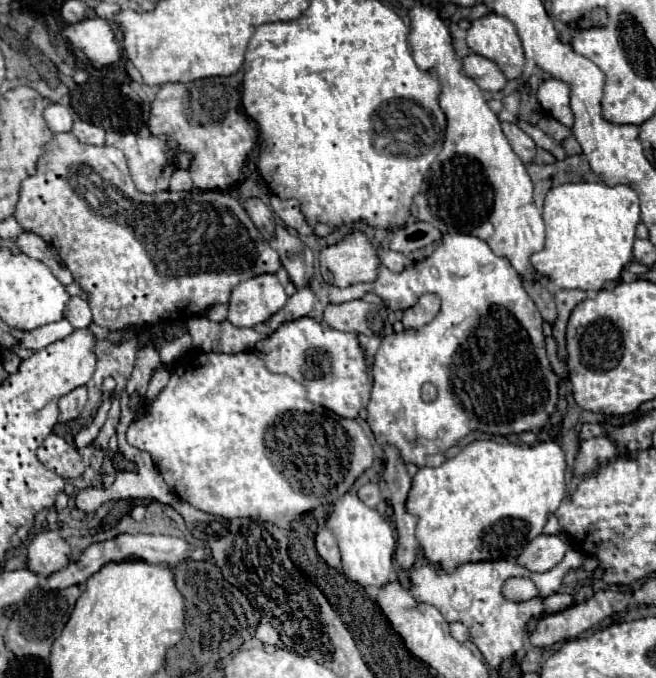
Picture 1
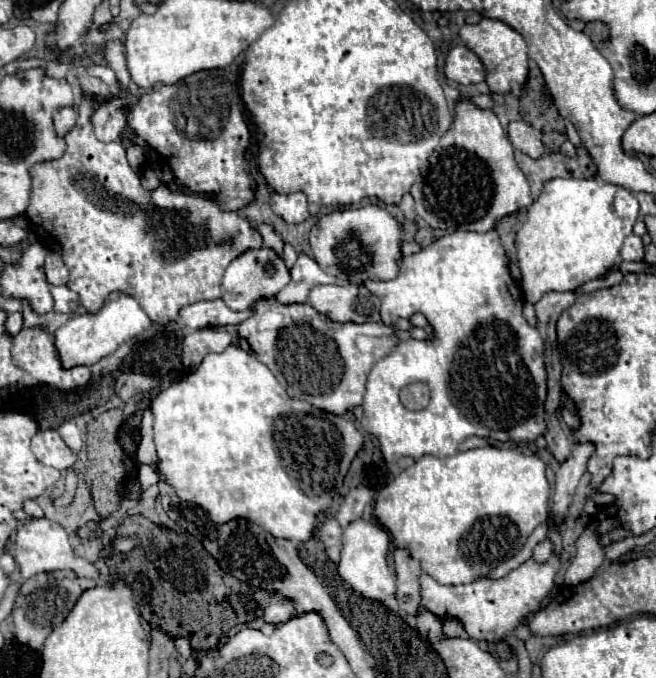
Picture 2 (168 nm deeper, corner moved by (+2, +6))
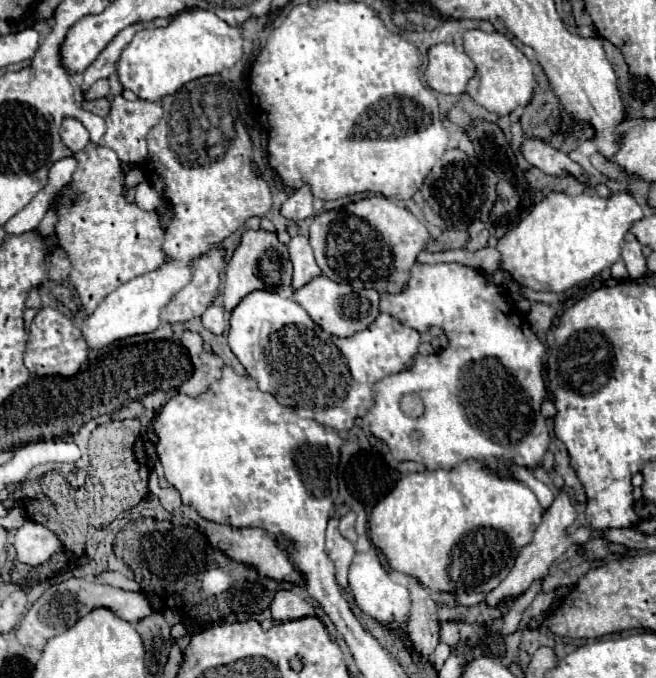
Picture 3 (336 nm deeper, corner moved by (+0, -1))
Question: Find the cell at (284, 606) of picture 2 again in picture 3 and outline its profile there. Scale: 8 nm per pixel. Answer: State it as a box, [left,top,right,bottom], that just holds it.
[271,590,313,622]

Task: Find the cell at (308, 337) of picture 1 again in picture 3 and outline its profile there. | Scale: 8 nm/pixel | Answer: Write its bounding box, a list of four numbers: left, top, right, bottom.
[227,292,421,430]

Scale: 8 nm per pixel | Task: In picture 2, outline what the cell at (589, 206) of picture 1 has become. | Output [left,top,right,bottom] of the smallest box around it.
[515,179,639,303]

